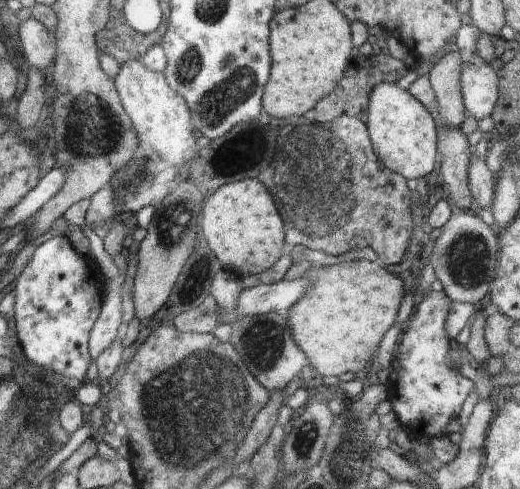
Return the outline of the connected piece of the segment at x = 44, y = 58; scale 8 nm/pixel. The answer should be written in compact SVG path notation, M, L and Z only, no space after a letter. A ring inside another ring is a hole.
M32 16L20 23L19 34L25 67L38 68L48 74L56 56L55 34Z

